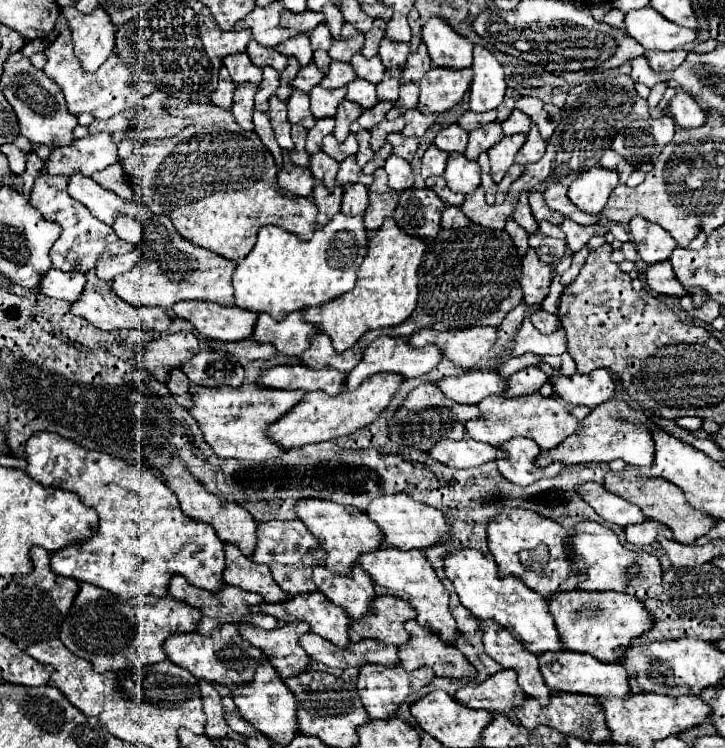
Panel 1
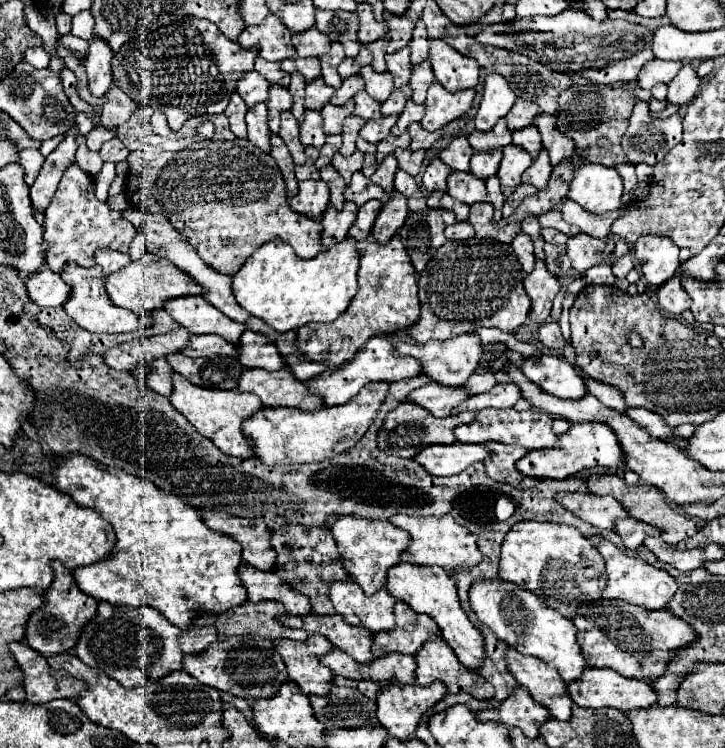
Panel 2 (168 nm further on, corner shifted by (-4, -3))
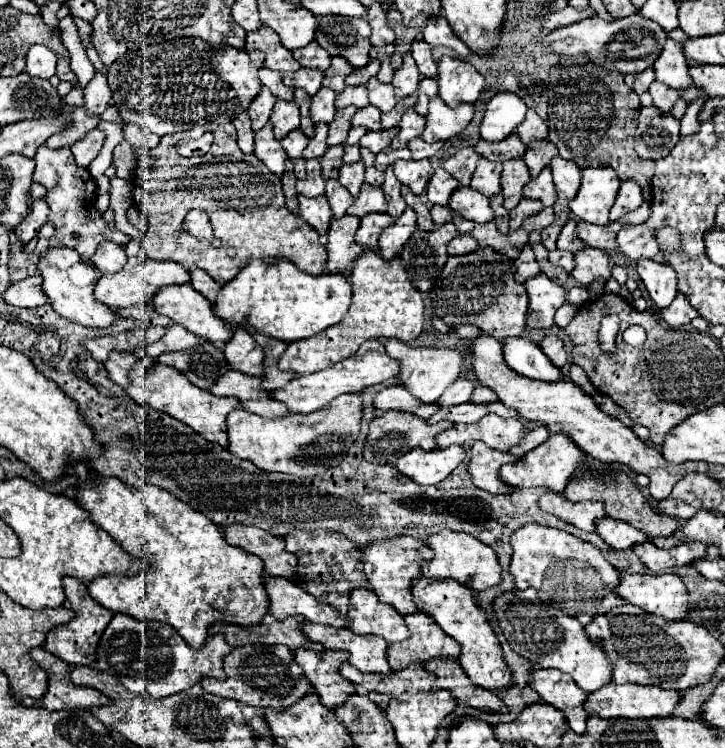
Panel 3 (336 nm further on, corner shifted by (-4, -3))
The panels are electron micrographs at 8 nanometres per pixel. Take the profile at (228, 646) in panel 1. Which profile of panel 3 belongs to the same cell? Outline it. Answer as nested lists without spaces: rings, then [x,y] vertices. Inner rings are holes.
[[[241,645],[235,647],[223,659],[223,669],[227,679],[201,679],[201,687],[207,693],[229,697],[253,707],[273,707],[287,709],[309,693],[309,683],[305,681],[301,667],[293,661],[291,649],[285,645]]]

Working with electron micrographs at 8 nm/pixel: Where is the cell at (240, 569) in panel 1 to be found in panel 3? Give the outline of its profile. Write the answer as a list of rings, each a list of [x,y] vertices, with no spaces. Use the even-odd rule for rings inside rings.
[[[265,575],[263,585],[269,597],[269,615],[273,615],[279,621],[287,615],[303,615],[311,623],[349,627],[347,617],[343,617],[337,609],[317,601],[313,595],[309,595],[297,583],[285,577]]]

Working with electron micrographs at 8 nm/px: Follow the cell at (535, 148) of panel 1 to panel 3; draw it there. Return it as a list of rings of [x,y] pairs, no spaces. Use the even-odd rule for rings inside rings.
[[[545,167],[535,179],[531,179],[525,185],[523,195],[531,197],[531,199],[539,199],[545,207],[551,207],[555,203],[555,199],[557,199],[557,193],[555,193],[553,181],[551,181],[551,169]]]

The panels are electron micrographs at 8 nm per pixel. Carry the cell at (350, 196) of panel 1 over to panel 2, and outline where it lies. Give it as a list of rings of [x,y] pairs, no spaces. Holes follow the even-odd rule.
[[[367,201],[363,207],[359,207],[357,221],[349,229],[349,237],[353,237],[355,241],[367,239],[371,229],[373,229],[373,223],[375,223],[375,219],[379,215],[379,209],[381,209],[381,201]]]

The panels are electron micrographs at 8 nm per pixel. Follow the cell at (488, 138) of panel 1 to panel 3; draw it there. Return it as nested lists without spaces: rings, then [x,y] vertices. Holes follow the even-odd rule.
[[[479,159],[477,169],[471,177],[471,187],[483,193],[485,197],[493,197],[501,191],[501,163],[491,163],[489,159]]]

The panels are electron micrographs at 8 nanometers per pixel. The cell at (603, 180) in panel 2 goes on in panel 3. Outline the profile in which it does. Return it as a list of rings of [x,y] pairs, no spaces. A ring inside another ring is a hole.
[[[611,167],[581,169],[581,187],[573,201],[569,201],[569,207],[575,217],[587,223],[607,225],[619,185],[621,181]]]

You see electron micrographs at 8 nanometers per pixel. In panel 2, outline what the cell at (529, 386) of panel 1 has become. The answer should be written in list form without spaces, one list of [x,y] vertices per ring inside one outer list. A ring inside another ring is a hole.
[[[513,383],[495,385],[491,391],[481,393],[481,395],[473,395],[465,403],[459,403],[457,409],[451,411],[451,415],[459,415],[463,411],[481,411],[487,407],[507,409],[507,407],[513,407],[519,397],[521,397],[521,391],[517,391],[517,387]]]

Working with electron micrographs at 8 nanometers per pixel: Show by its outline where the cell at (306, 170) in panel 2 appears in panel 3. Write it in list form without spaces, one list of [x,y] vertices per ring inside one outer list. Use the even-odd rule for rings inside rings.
[[[323,177],[299,179],[297,181],[297,193],[305,195],[305,197],[319,197],[325,193],[325,179]]]

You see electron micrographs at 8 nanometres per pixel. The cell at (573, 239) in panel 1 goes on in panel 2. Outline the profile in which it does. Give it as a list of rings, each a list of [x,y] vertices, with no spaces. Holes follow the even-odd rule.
[[[579,233],[567,241],[567,257],[573,263],[573,269],[581,275],[595,265],[605,263],[613,249],[615,249],[613,237],[589,239],[589,235]]]

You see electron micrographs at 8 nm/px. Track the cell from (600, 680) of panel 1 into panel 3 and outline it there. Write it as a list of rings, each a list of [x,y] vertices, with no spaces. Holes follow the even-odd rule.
[[[607,683],[607,687],[601,687],[601,691],[593,691],[585,699],[585,711],[589,715],[599,715],[605,719],[613,717],[627,717],[627,719],[651,719],[651,717],[667,717],[673,713],[675,705],[679,701],[677,691],[665,691],[659,687],[637,687],[633,683],[617,685]]]

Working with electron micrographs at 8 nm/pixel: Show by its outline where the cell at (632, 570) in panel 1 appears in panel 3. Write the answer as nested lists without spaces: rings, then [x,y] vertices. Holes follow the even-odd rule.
[[[619,571],[621,581],[615,593],[631,605],[641,607],[651,615],[663,619],[687,619],[687,587],[675,573],[665,575],[641,575]]]

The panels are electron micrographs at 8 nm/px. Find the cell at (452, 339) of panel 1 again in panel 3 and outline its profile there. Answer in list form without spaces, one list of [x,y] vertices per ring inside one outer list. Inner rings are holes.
[[[389,339],[385,343],[385,349],[387,349],[389,357],[393,357],[401,363],[401,371],[399,371],[401,383],[423,403],[437,401],[445,393],[445,389],[451,387],[459,379],[459,371],[463,365],[461,351],[443,349],[443,347],[411,347],[397,339]]]

